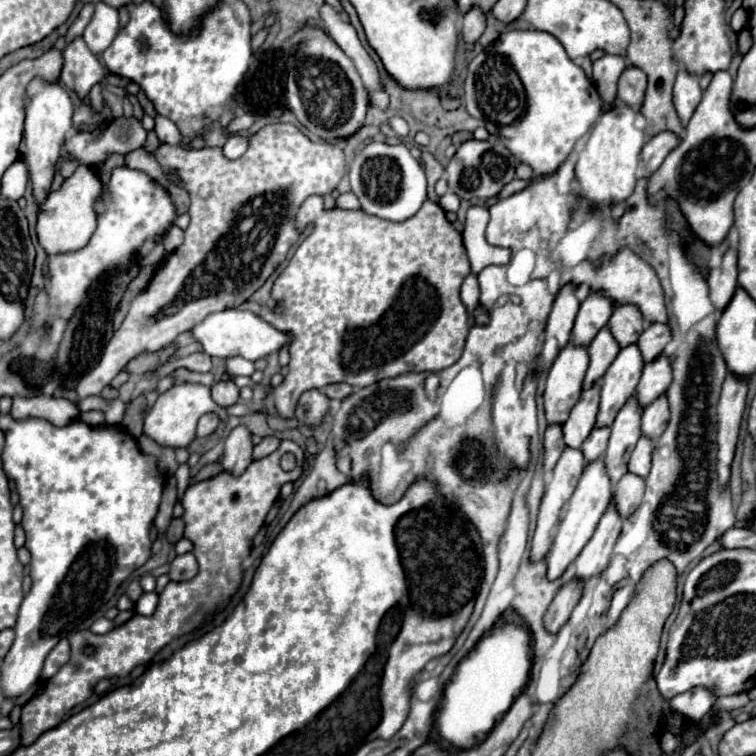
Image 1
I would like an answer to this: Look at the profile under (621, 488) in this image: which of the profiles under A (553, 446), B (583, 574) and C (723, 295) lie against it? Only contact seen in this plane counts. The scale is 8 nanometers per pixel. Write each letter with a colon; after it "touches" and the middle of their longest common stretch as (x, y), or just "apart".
A: apart
B: touches (616, 511)
C: apart

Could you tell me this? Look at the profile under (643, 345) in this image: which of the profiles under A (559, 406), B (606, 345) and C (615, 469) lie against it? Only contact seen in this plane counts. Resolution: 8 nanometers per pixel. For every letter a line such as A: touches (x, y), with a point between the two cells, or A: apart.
A: apart
B: apart
C: apart

